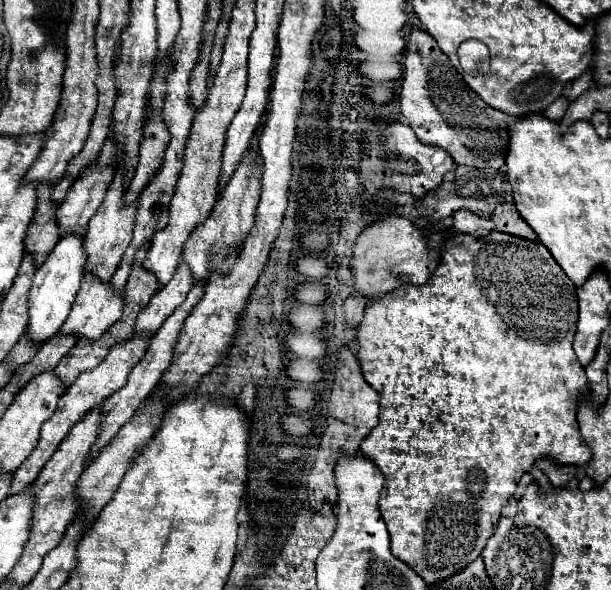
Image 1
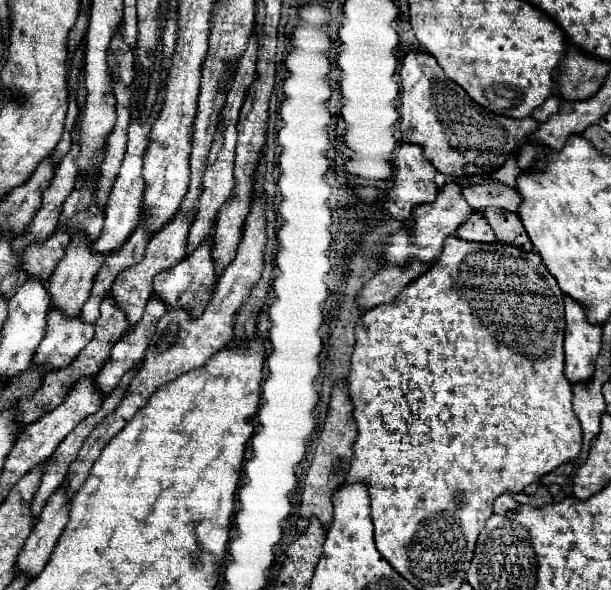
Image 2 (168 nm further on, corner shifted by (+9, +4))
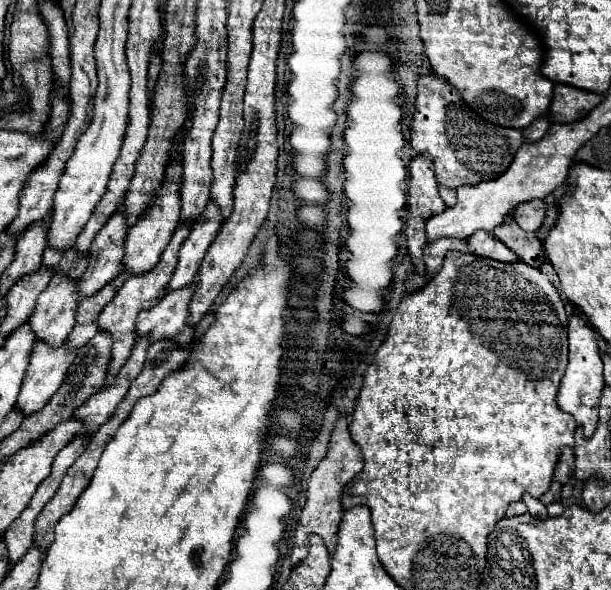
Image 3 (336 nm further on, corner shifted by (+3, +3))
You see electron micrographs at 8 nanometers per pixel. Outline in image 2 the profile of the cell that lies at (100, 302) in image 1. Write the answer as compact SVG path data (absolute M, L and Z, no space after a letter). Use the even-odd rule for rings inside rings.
M50 309L46 337L38 345L34 363L46 367L48 371L68 365L80 349L94 337L94 327L84 323L80 317L68 317L62 309Z

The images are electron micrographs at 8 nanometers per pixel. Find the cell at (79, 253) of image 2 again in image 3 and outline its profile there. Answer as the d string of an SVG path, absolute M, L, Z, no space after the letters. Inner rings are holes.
M62 274L52 276L48 288L36 300L36 310L28 318L36 330L38 342L48 342L52 348L62 346L74 328L78 310L78 286Z

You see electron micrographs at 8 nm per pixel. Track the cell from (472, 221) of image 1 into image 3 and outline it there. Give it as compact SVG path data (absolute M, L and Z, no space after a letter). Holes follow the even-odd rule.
M478 230L468 238L468 250L476 256L492 258L498 262L518 262L518 256L512 250L508 250L508 246L500 244L490 232L484 230Z

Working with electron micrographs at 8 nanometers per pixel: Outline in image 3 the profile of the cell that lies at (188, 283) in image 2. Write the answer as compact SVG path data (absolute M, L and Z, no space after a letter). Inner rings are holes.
M196 284L184 286L184 290L176 290L176 292L166 294L154 308L142 310L136 318L136 334L140 338L150 338L152 342L156 342L156 340L174 340L178 346L188 348L194 340L194 328L190 328L186 324L188 304L190 304L190 298L192 298L194 290L196 290Z

